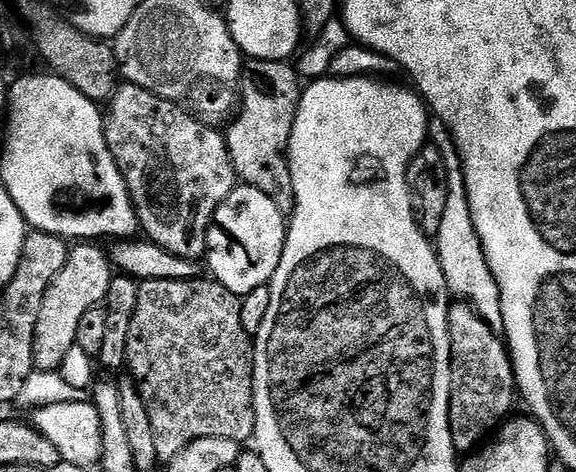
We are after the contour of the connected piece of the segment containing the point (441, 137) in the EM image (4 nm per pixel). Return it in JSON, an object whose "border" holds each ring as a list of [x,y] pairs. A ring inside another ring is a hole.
{"border":[[[432,118],[429,123],[429,139],[441,153],[443,164],[447,170],[447,200],[445,201],[445,217],[441,217],[441,229],[437,236],[439,264],[445,273],[448,292],[456,300],[470,303],[475,311],[497,333],[503,330],[503,314],[501,313],[501,293],[489,265],[485,261],[485,253],[481,241],[477,237],[477,229],[473,225],[473,217],[467,200],[467,186],[463,180],[463,166],[451,134],[440,119]]]}

